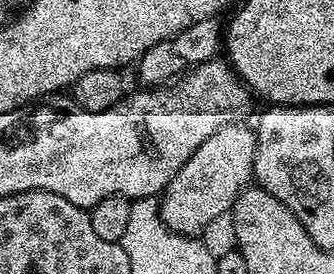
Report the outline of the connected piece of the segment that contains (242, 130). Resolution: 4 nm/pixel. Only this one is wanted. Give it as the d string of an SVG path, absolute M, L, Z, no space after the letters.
M237 122L210 134L206 142L178 170L158 200L160 221L177 236L196 238L207 224L212 224L232 207L237 192L249 183L252 176L254 132L247 123Z

